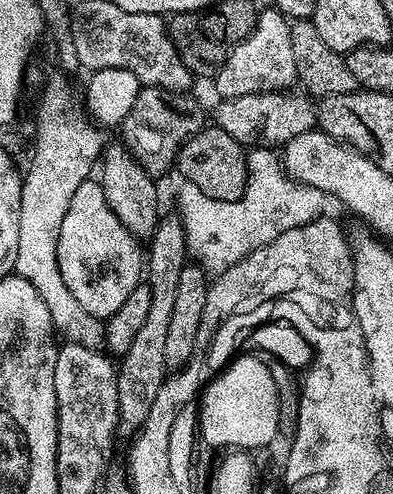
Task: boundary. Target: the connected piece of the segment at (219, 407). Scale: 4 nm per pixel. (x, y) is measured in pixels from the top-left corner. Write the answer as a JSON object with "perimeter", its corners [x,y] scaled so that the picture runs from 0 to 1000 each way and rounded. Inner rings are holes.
{"perimeter":[[[623,717],[598,723],[539,771],[522,783],[509,806],[509,850],[504,870],[517,897],[534,907],[575,903],[590,911],[644,911],[682,901],[707,879],[712,862],[712,802],[718,802],[690,757],[684,735],[651,717]]]}

